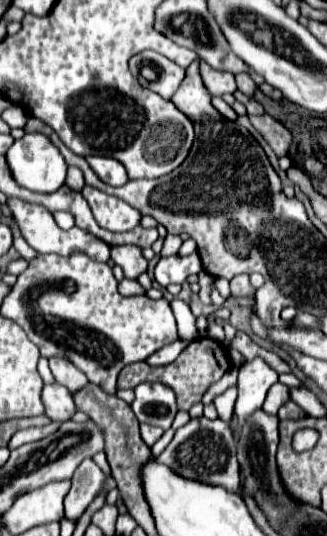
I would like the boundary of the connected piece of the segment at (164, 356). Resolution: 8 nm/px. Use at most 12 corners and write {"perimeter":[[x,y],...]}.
{"perimeter":[[185,341],[159,349],[147,359],[153,367],[173,363],[185,349]]}

